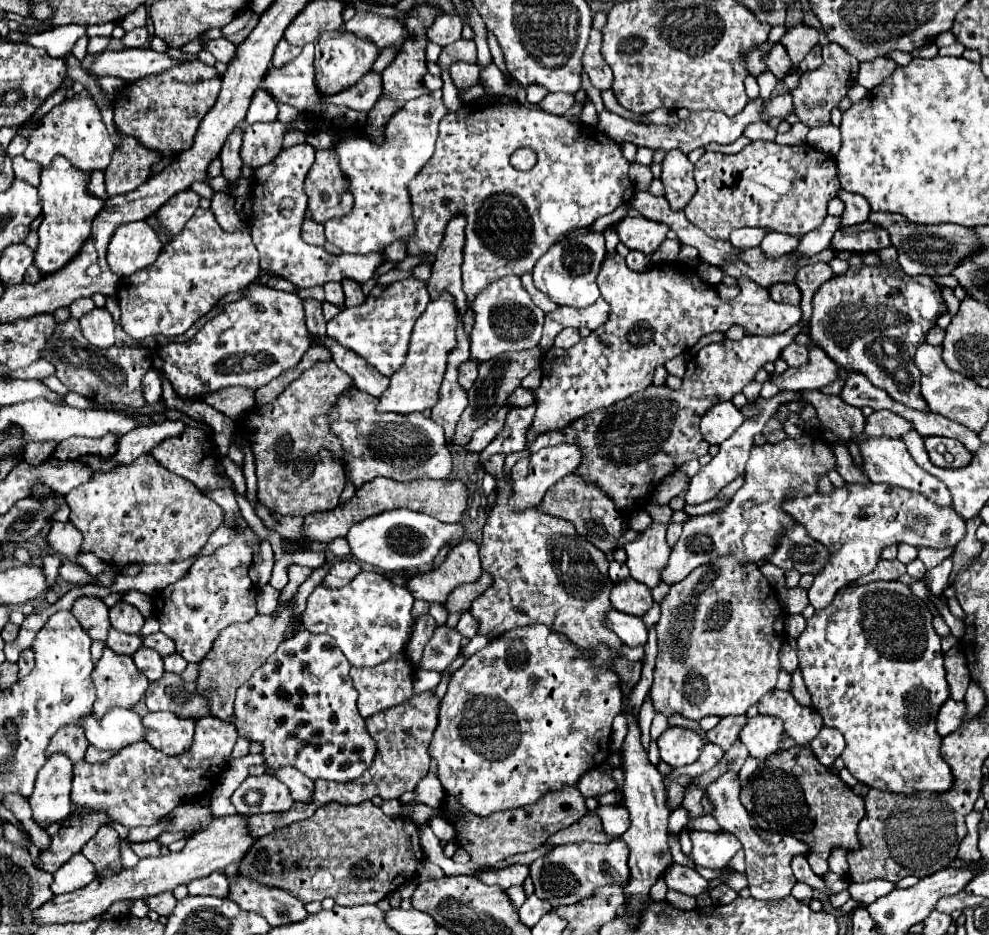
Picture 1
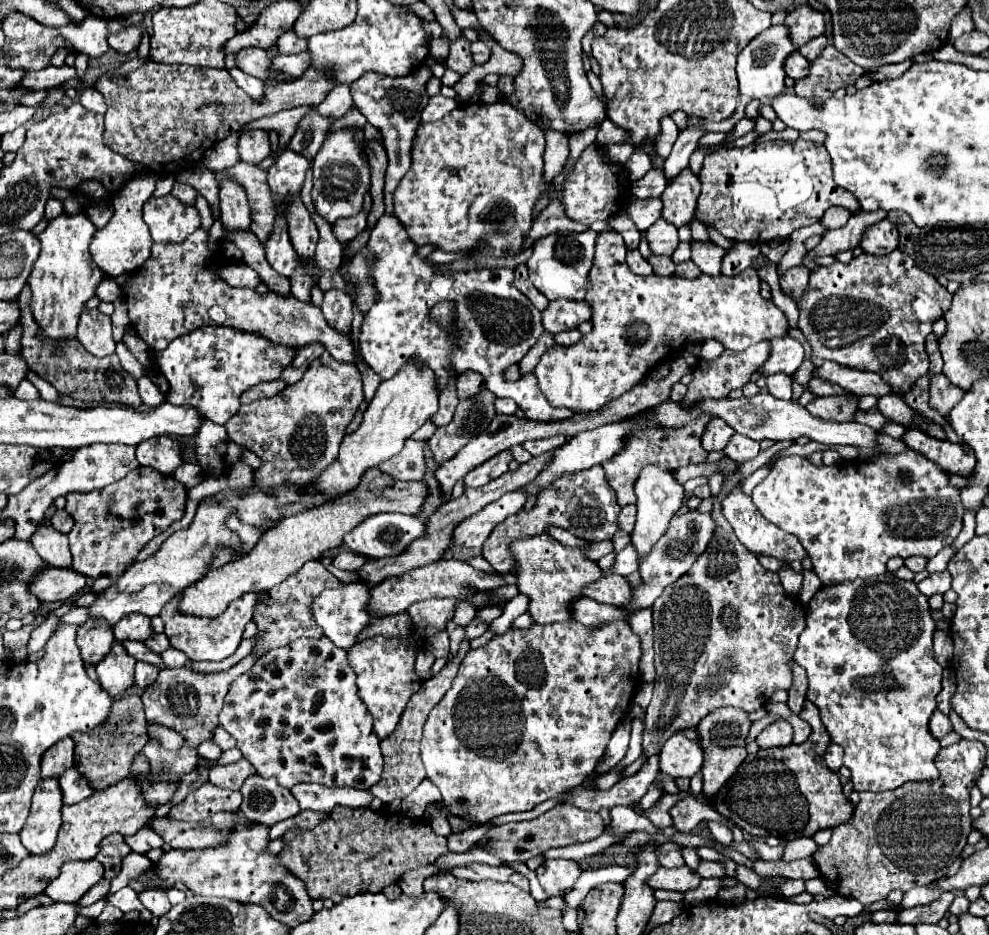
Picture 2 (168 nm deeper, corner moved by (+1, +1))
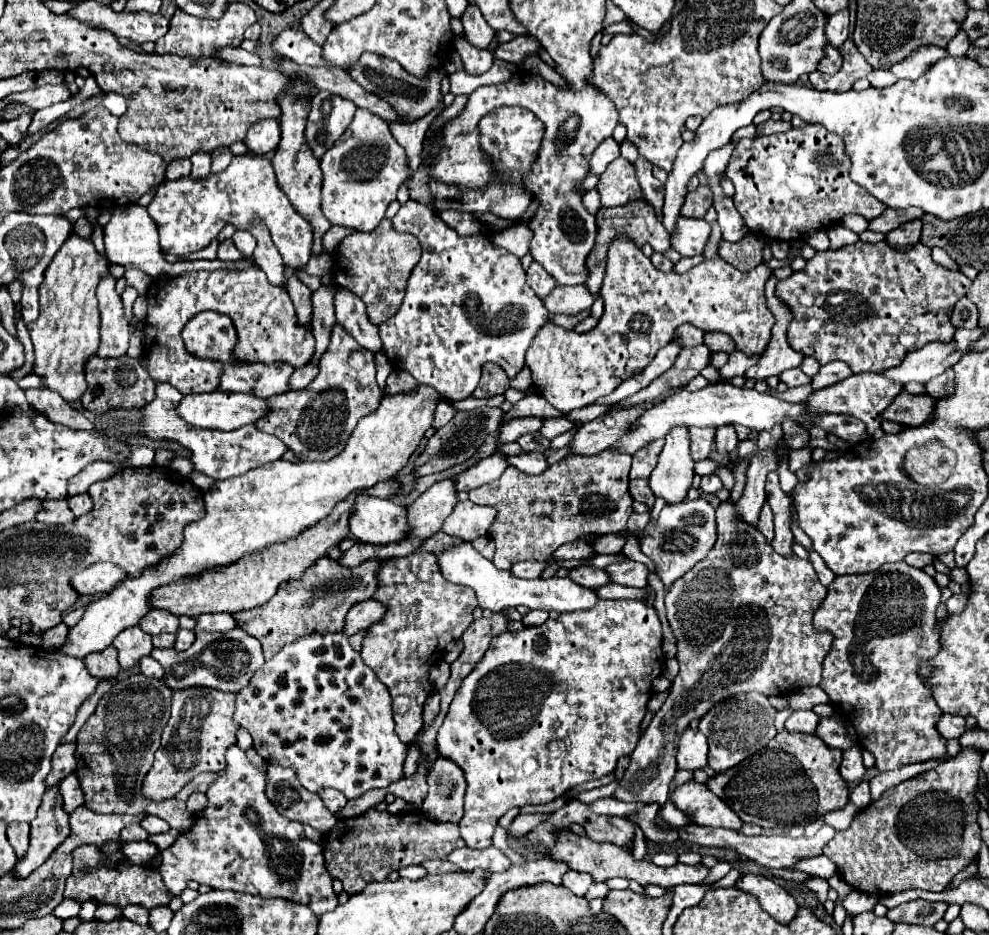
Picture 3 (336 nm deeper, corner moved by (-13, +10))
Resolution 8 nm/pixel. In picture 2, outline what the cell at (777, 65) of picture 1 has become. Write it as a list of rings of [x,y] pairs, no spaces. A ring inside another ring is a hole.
[[[801,52],[791,54],[787,58],[787,62],[785,62],[785,72],[793,80],[801,80],[801,78],[805,78],[809,74],[809,60]]]

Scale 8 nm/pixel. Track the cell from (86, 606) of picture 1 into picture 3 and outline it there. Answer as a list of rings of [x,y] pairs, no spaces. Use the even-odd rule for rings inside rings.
[[[107,647],[99,653],[89,653],[85,657],[85,665],[89,669],[91,675],[99,677],[99,679],[107,679],[107,677],[115,677],[119,673],[119,661],[117,661],[117,653],[113,647]]]

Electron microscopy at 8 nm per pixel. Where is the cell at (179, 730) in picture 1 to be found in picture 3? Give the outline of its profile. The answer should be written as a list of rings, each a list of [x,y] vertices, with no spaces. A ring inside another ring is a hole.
[[[237,743],[227,749],[225,779],[217,779],[207,797],[209,805],[195,817],[193,829],[161,851],[159,873],[171,895],[181,895],[187,881],[197,881],[211,889],[289,899],[307,905],[317,917],[337,907],[321,845],[303,835],[301,823],[279,817],[265,797],[265,771],[255,769]]]

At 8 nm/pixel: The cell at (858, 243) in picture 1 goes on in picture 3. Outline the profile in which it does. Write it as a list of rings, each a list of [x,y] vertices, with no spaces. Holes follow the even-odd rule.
[[[907,221],[903,225],[899,225],[899,229],[893,229],[891,233],[885,235],[887,245],[891,245],[893,249],[899,251],[907,251],[909,247],[913,247],[919,241],[921,235],[921,221]]]

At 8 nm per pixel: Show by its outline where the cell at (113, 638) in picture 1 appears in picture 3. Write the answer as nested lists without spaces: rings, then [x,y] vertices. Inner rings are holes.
[[[233,629],[229,633],[199,633],[195,643],[185,653],[177,653],[171,649],[153,649],[151,657],[157,659],[165,669],[165,681],[171,689],[185,689],[205,685],[211,689],[233,691],[239,693],[251,679],[251,675],[263,667],[263,651],[255,637],[245,633],[243,629]],[[185,661],[185,669],[181,671],[181,663]]]

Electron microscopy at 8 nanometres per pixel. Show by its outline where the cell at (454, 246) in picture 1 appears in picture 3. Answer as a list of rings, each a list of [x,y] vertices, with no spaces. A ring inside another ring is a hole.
[[[439,401],[437,411],[435,411],[435,421],[433,421],[433,427],[435,427],[435,429],[443,427],[445,423],[449,423],[449,421],[453,419],[453,415],[455,415],[455,413],[457,413],[457,409],[453,407],[453,403],[449,403],[449,401]]]

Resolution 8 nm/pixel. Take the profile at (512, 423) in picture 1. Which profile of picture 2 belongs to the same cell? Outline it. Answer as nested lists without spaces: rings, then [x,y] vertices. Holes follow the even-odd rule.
[[[509,450],[497,454],[495,458],[491,458],[489,462],[485,462],[485,464],[481,464],[481,466],[477,466],[475,470],[471,470],[471,472],[463,478],[465,488],[481,488],[481,486],[485,486],[487,482],[499,478],[501,474],[507,472],[509,462],[511,462],[511,452],[509,452]]]

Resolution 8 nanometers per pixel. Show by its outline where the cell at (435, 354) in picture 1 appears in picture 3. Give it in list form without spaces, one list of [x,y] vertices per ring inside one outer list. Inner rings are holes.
[[[417,385],[411,393],[385,395],[379,409],[359,421],[343,453],[333,459],[323,463],[291,463],[279,459],[251,469],[245,475],[217,481],[203,495],[207,509],[205,517],[187,525],[179,549],[159,565],[145,569],[141,577],[127,577],[127,581],[121,581],[111,593],[93,601],[81,621],[69,629],[61,653],[83,659],[93,651],[105,649],[123,629],[137,625],[139,619],[151,611],[149,597],[155,589],[175,581],[203,577],[203,573],[211,569],[223,569],[245,555],[261,553],[273,543],[283,543],[327,517],[349,493],[369,489],[375,483],[397,475],[409,461],[411,453],[419,447],[425,431],[431,427],[435,405],[439,401],[439,393],[429,385]],[[127,605],[133,609],[127,609]]]

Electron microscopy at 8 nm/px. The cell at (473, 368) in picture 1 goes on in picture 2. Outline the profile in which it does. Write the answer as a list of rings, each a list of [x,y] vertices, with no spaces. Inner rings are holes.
[[[465,372],[465,374],[461,374],[459,378],[457,378],[457,396],[459,396],[459,400],[467,400],[467,398],[473,398],[473,396],[477,396],[481,390],[485,388],[485,384],[483,384],[483,378],[481,378],[481,374],[477,374],[477,372]]]

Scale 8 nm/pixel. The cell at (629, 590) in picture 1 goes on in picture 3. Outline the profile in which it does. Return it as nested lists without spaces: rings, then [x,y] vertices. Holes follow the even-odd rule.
[[[577,567],[569,573],[569,577],[583,587],[587,585],[589,589],[599,589],[599,587],[611,583],[611,577],[605,569],[593,569],[593,567]]]

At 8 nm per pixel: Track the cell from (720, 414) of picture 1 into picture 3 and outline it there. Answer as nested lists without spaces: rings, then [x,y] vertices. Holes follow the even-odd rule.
[[[723,425],[723,429],[717,429],[717,435],[715,435],[715,447],[721,455],[727,455],[731,453],[735,447],[737,447],[737,433],[735,433],[735,427],[733,425]]]

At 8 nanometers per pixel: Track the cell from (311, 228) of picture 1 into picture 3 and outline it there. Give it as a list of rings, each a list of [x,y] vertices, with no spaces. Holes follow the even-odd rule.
[[[293,81],[293,89],[289,89],[287,93],[279,95],[279,105],[283,109],[283,115],[279,119],[279,125],[281,125],[281,141],[279,141],[279,147],[277,147],[277,153],[275,157],[271,159],[273,161],[273,167],[275,167],[275,175],[277,175],[277,183],[279,187],[287,193],[291,205],[295,205],[295,209],[307,219],[307,223],[313,227],[313,247],[311,247],[311,253],[313,255],[321,255],[323,253],[323,235],[327,233],[327,229],[331,227],[331,223],[327,221],[327,217],[321,213],[319,205],[321,205],[321,181],[323,181],[323,175],[321,175],[321,169],[319,169],[319,161],[313,157],[313,151],[309,149],[309,145],[305,143],[305,137],[303,137],[303,131],[305,131],[305,123],[307,123],[307,115],[309,115],[309,97],[301,97],[301,95],[313,95],[315,91],[311,93],[305,93],[305,83],[303,81]]]

